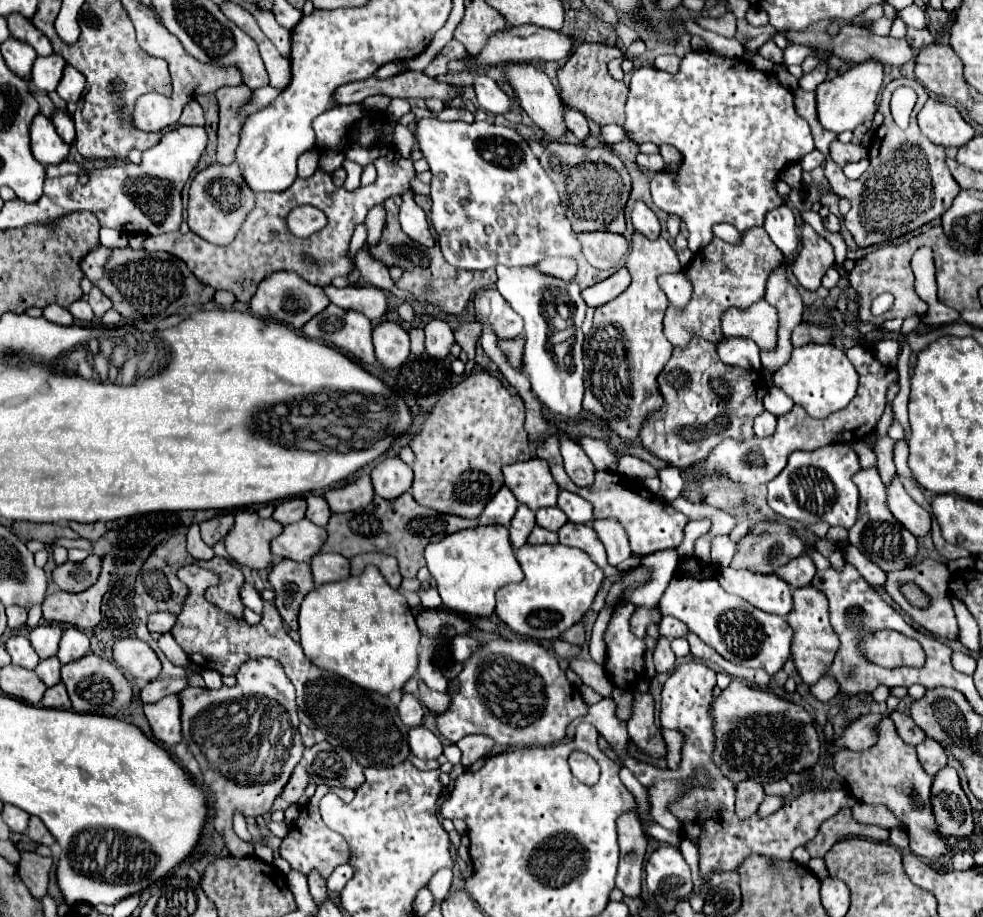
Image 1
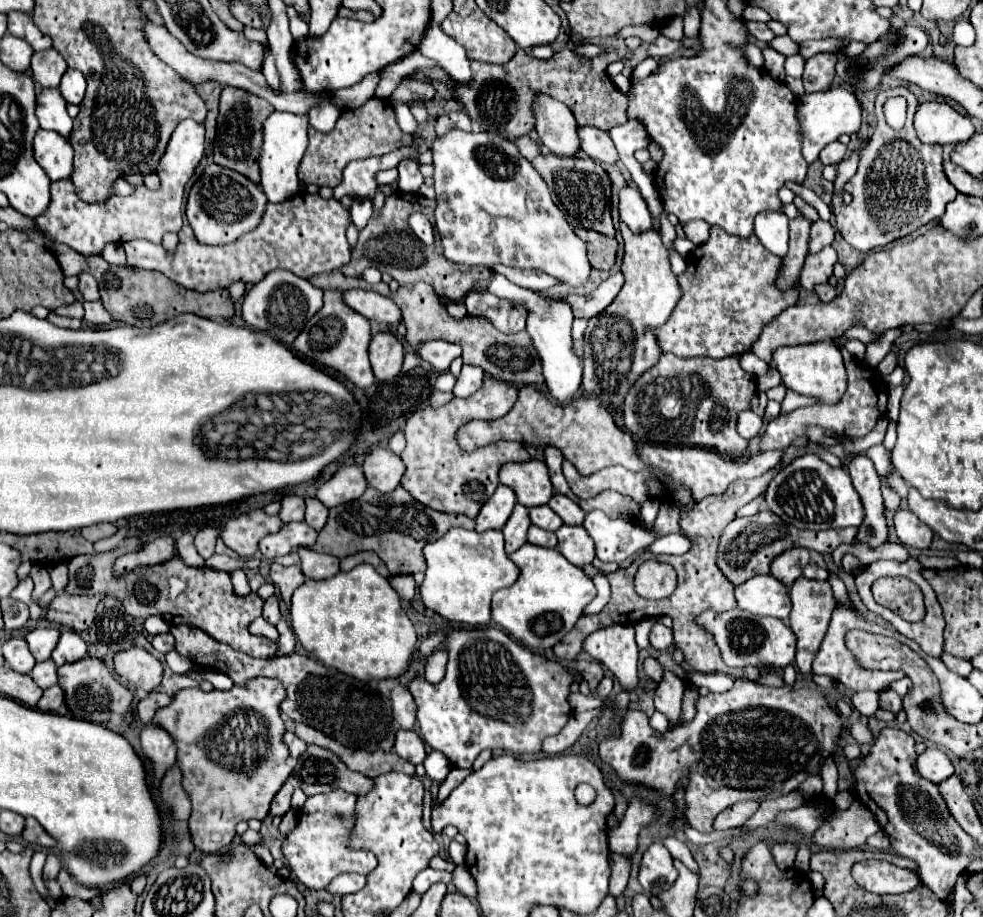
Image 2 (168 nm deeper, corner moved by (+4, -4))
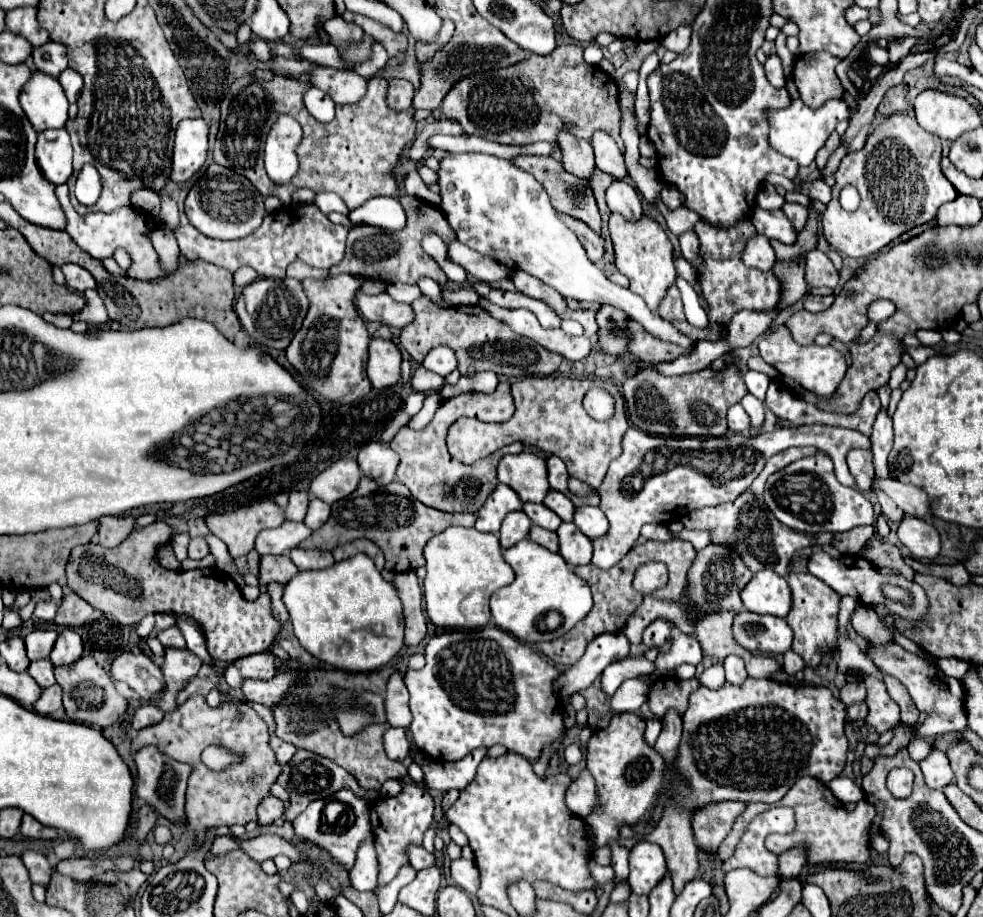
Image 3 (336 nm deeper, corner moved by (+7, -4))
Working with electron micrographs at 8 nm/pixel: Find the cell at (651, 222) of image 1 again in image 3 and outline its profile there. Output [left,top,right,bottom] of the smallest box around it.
[606,180,642,220]

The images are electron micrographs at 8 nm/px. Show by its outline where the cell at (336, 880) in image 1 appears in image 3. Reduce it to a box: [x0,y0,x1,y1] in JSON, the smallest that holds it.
[350,836,378,890]

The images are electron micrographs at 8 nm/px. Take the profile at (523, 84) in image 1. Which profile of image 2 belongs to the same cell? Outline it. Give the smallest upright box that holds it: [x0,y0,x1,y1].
[531,94,579,156]

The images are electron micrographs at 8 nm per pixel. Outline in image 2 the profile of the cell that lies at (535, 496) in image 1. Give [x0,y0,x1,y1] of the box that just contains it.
[499,460,553,508]

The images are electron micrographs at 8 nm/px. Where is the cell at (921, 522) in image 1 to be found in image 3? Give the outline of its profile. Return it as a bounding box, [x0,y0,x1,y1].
[898,516,940,560]

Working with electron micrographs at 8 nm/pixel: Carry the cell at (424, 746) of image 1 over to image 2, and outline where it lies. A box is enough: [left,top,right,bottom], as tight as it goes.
[395,730,427,764]

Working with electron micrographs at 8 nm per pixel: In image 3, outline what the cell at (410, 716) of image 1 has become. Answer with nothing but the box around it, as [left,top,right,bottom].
[386,672,412,728]

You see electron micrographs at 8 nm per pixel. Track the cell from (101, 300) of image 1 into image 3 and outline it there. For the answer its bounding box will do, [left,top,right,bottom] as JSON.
[62,264,96,292]

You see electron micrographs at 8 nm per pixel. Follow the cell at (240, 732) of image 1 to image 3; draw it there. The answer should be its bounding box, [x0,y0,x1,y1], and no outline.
[132,696,280,832]

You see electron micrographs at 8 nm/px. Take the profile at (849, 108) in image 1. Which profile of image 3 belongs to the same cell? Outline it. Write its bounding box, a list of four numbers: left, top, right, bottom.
[768,100,850,166]

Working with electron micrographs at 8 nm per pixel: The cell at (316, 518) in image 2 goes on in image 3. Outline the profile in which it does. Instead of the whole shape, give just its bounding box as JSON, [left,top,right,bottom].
[304,498,330,530]

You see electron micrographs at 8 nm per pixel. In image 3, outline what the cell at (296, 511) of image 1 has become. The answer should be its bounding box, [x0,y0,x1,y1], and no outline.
[286,492,310,520]

